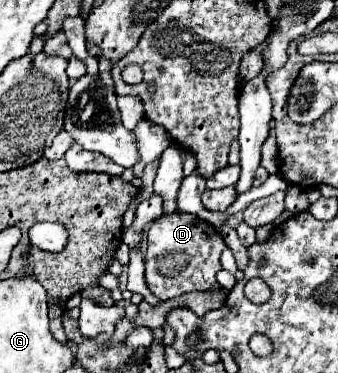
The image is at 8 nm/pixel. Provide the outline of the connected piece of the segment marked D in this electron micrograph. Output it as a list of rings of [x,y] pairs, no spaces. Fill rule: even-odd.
[[[163,214],[153,220],[147,232],[147,254],[145,254],[145,282],[147,288],[159,300],[171,300],[179,294],[193,290],[211,290],[217,288],[215,274],[221,270],[221,252],[225,242],[221,234],[205,220],[195,214]],[[181,256],[187,258],[187,264],[181,266]]]

